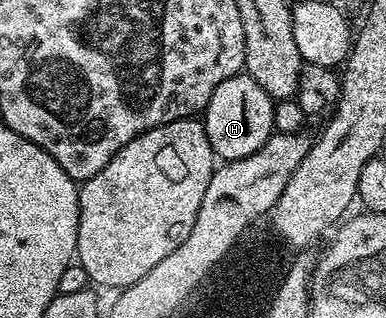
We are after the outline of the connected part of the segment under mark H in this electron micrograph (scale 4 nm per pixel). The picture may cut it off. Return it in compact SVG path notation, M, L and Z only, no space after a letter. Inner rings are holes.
M243 72L224 80L216 92L212 92L212 100L208 100L204 111L204 125L210 147L222 162L235 162L247 158L257 152L275 133L274 108L276 102Z

